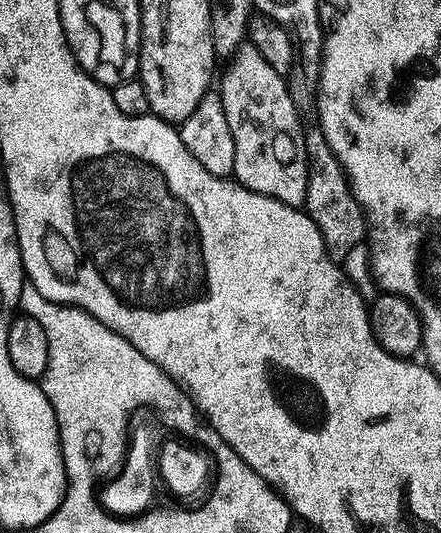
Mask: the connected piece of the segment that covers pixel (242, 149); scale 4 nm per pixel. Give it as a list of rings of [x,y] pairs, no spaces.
[[[244,45],[230,58],[231,65],[223,77],[223,84],[218,84],[217,93],[225,109],[225,121],[229,121],[229,133],[233,133],[233,165],[234,178],[242,187],[261,193],[265,197],[273,197],[290,207],[302,208],[307,201],[307,154],[305,153],[304,120],[299,110],[293,105],[293,97],[287,88],[287,79],[261,57],[255,47]]]

